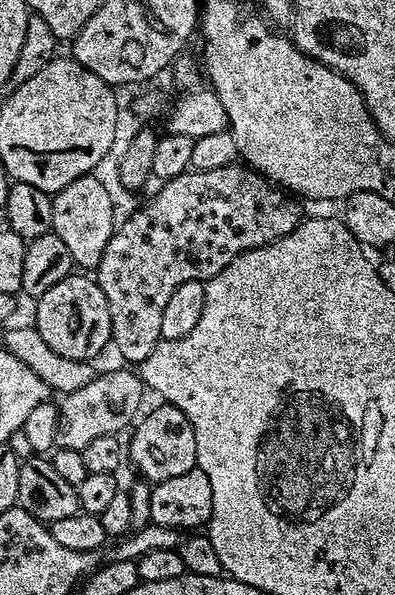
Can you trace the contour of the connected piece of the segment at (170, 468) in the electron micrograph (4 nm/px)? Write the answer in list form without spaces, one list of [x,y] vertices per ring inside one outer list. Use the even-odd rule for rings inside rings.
[[[160,401],[157,404],[148,416],[145,414],[131,428],[132,440],[129,438],[126,443],[127,462],[136,466],[136,471],[140,474],[137,476],[141,480],[152,485],[170,481],[170,477],[190,473],[190,469],[197,467],[194,425],[190,425],[186,413],[182,413],[182,409],[178,409],[172,403]]]

